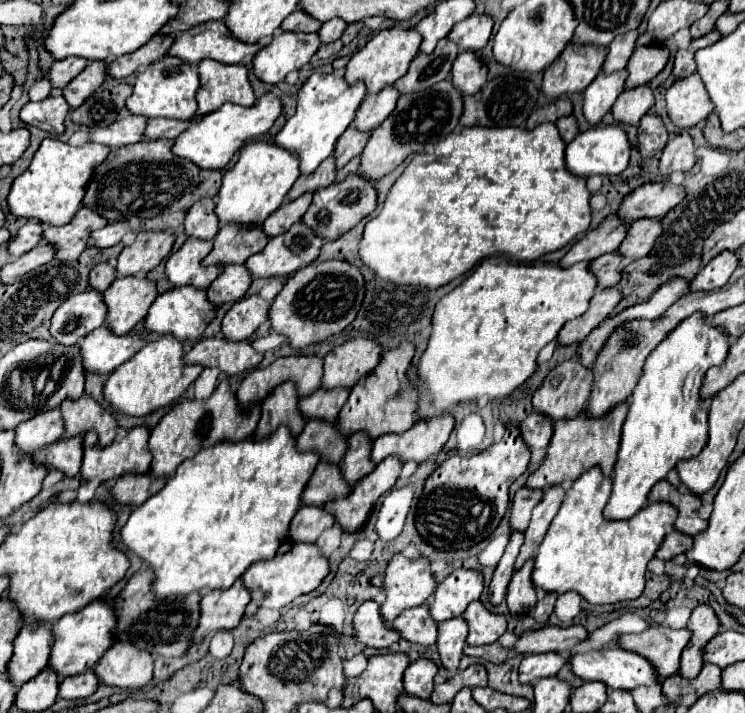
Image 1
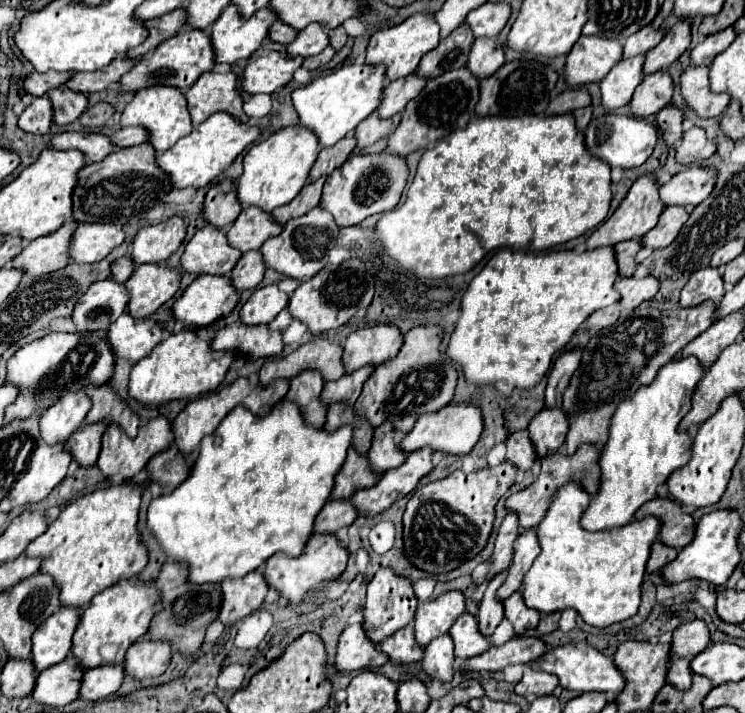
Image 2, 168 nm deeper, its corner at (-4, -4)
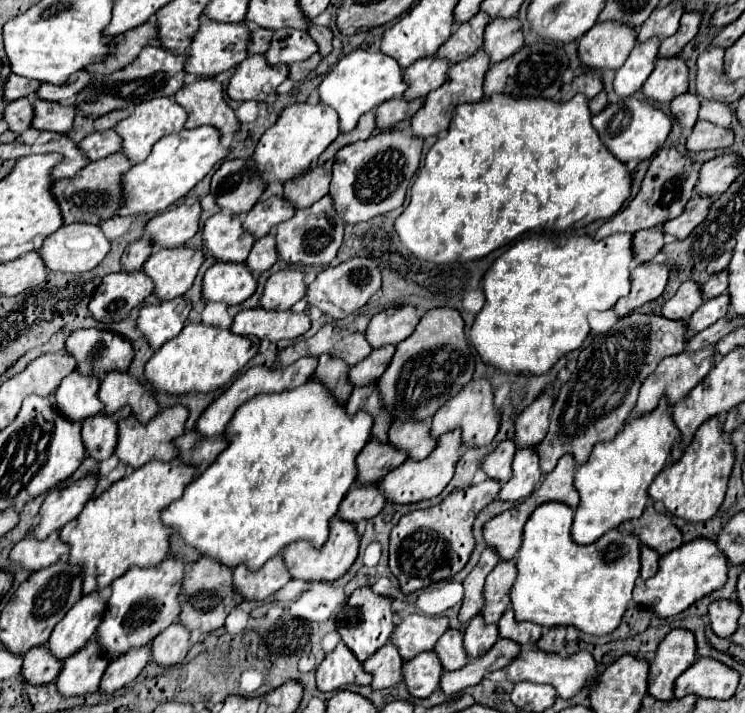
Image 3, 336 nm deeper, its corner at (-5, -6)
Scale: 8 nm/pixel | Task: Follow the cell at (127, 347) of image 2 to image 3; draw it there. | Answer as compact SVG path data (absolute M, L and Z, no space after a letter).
M183 297L165 303L151 303L147 307L141 307L135 329L147 339L149 347L157 351L163 343L173 339L183 329L189 309L191 305Z

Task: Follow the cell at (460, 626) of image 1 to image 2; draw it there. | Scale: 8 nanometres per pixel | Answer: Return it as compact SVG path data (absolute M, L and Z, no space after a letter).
M442 635L432 639L424 647L424 657L422 657L422 669L428 677L440 679L440 681L452 681L454 675L454 645L450 635Z

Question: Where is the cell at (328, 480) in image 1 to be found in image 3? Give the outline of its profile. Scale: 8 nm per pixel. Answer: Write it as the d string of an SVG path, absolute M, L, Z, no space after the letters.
M369 439L367 445L357 455L357 485L369 485L379 483L387 473L391 473L395 467L399 467L407 455L403 451L393 449L389 443L381 445L377 439Z

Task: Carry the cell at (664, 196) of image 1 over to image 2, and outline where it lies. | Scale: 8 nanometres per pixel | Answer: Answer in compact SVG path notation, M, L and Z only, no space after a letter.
M690 167L674 175L666 185L660 187L660 197L666 205L684 205L696 207L700 201L712 193L716 185L714 167Z

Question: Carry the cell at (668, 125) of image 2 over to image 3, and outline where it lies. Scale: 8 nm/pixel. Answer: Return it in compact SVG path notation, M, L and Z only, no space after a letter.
M685 93L685 95L681 95L681 97L671 101L671 115L681 127L691 129L695 125L695 121L697 121L699 105L701 103L699 103L699 99L695 95Z

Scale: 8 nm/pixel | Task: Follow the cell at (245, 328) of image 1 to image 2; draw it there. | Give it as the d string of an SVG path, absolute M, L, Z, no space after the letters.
M270 283L264 287L258 287L248 303L242 307L240 321L244 325L260 325L270 323L286 305L290 295L278 289L278 283Z

